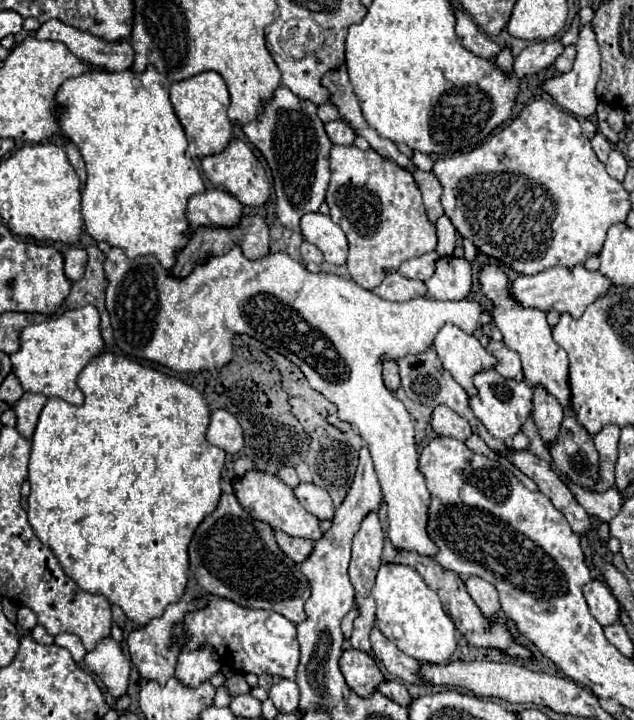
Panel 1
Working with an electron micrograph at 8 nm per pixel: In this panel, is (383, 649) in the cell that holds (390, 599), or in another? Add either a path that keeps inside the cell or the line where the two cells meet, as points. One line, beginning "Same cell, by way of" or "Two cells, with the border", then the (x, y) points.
Two cells, with the border (375, 626), (380, 629), (386, 639), (395, 643), (400, 651), (417, 659), (421, 664)

